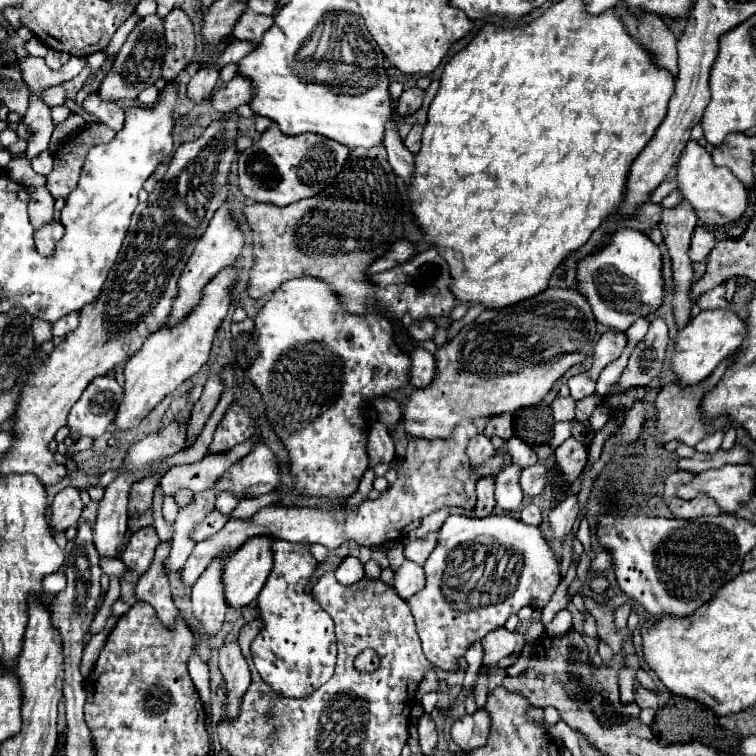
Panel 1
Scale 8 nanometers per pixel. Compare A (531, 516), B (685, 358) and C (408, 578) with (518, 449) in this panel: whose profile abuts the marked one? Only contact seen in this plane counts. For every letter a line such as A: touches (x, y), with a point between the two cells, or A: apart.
A: apart
B: apart
C: apart

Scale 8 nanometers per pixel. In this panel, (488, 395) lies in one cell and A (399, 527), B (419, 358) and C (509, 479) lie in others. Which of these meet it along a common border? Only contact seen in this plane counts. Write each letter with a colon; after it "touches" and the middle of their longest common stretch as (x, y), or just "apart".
A: touches (433, 439)
B: touches (434, 376)
C: apart

